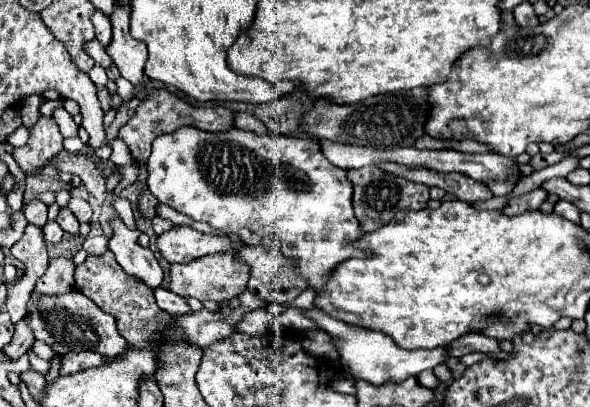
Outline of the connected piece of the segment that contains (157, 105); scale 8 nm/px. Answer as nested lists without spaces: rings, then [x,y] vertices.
[[[165,88],[153,90],[149,92],[149,96],[137,106],[135,114],[131,116],[131,120],[119,130],[119,138],[127,144],[127,148],[131,150],[131,156],[135,162],[145,164],[151,152],[151,144],[157,136],[163,134],[171,134],[181,126],[191,126],[197,130],[205,130],[205,132],[225,132],[229,128],[233,128],[235,124],[235,112],[225,108],[225,106],[197,106],[197,104],[189,104],[181,98],[177,98],[175,94],[171,94]]]

